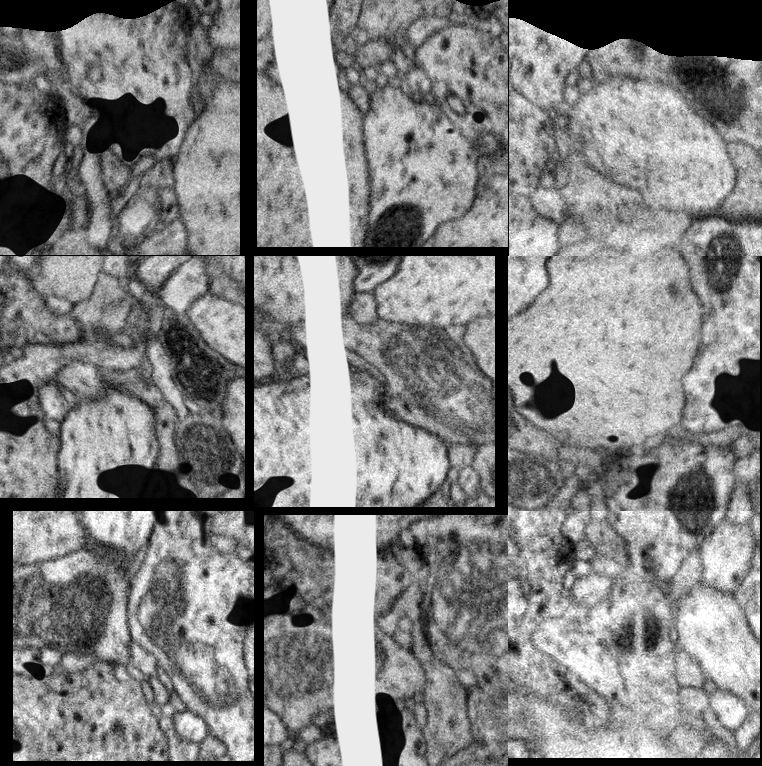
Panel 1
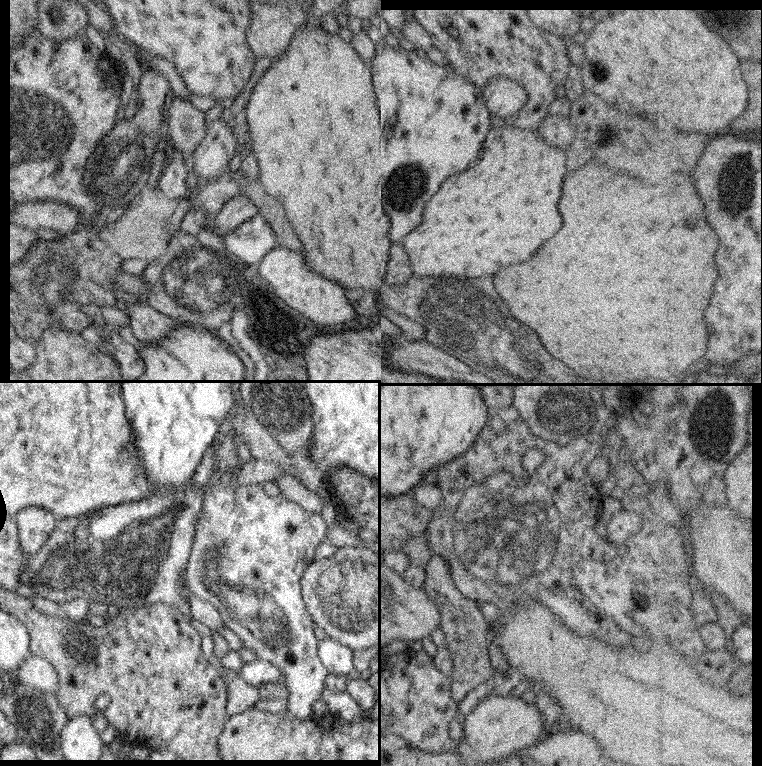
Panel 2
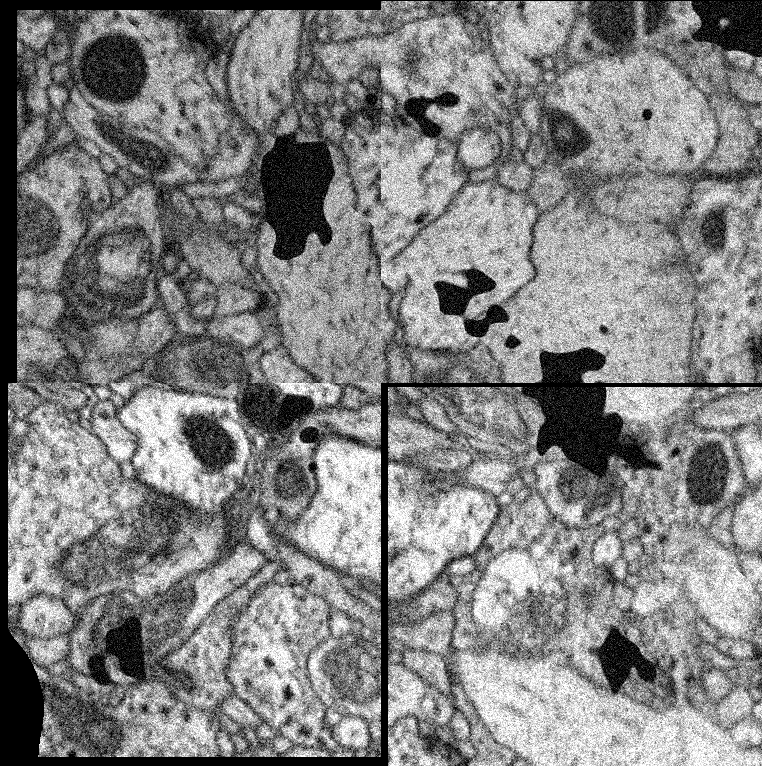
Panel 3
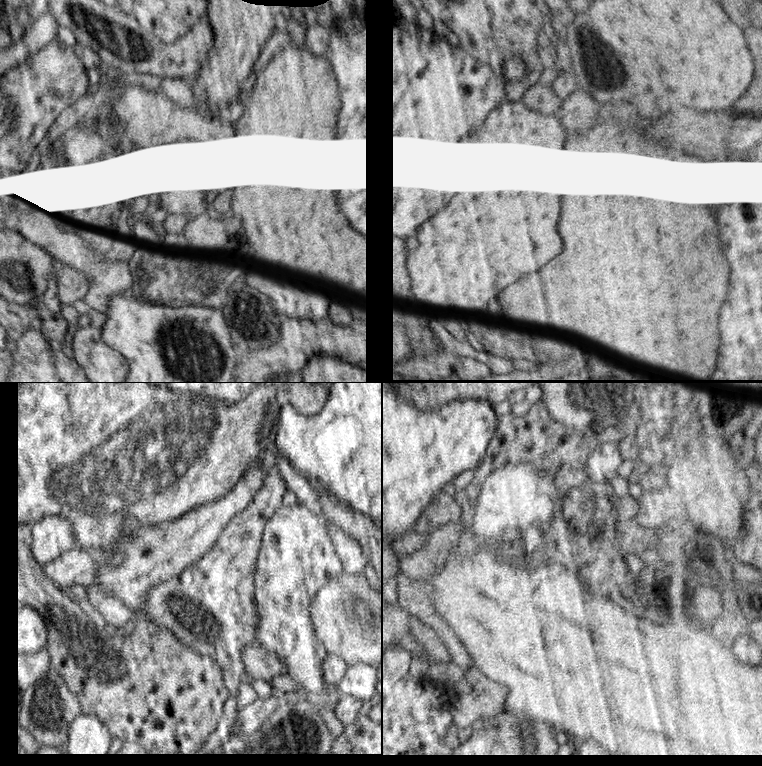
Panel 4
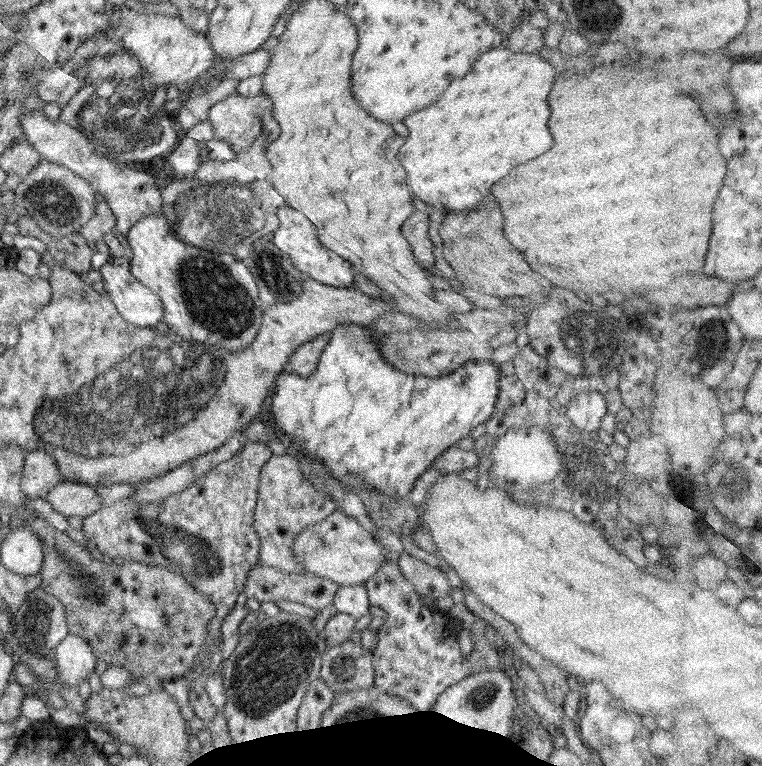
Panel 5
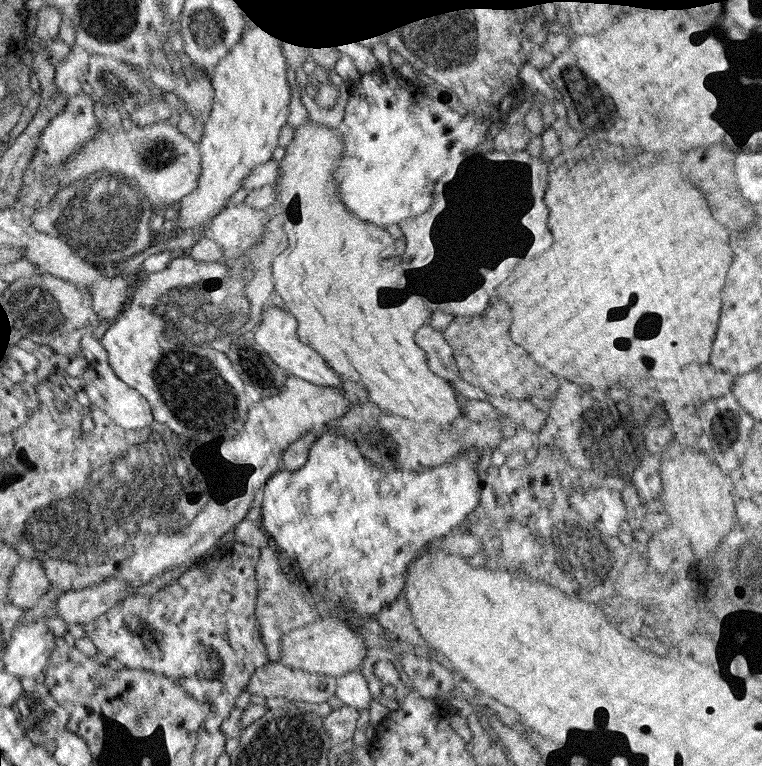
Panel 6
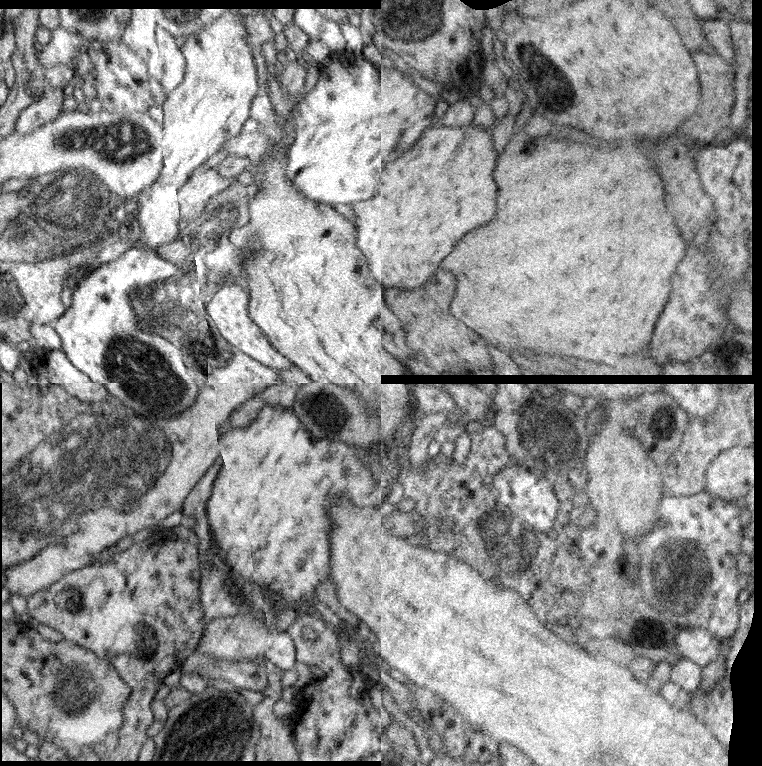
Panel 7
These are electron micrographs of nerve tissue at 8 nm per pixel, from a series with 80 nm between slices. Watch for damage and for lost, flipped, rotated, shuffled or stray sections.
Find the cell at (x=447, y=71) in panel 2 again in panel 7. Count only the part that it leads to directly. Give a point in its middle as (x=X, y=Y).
(x=357, y=133)

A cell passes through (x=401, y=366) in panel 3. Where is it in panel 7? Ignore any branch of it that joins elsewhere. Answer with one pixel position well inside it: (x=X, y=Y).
(x=388, y=332)

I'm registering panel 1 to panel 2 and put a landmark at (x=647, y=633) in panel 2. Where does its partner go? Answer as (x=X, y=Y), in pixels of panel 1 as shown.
(x=623, y=695)

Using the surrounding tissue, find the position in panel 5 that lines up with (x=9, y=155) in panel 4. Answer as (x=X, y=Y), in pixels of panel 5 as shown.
(x=57, y=98)

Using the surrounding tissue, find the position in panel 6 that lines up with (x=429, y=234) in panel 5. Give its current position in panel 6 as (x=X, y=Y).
(x=437, y=340)

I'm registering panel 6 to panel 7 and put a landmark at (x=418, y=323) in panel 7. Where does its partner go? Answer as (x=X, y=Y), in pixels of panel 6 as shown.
(x=477, y=350)

